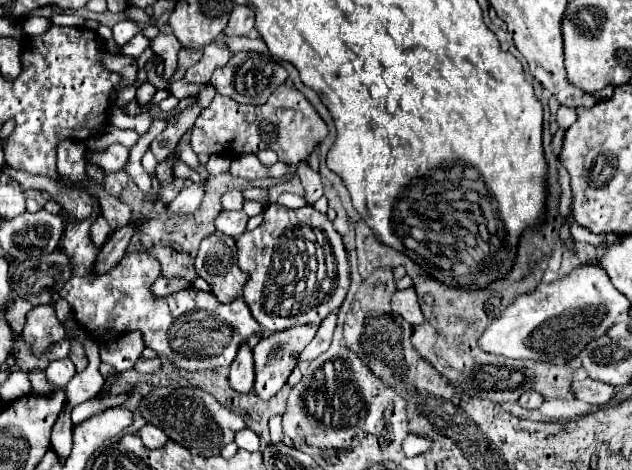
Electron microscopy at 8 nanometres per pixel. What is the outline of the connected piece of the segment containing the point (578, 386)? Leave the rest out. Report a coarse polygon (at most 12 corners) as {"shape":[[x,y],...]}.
{"shape":[[594,379],[572,381],[576,399],[606,405],[616,389]]}

